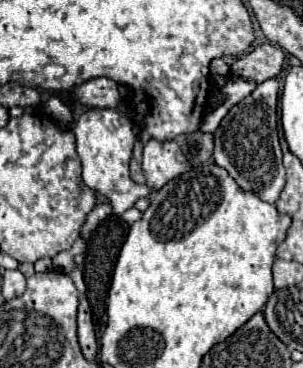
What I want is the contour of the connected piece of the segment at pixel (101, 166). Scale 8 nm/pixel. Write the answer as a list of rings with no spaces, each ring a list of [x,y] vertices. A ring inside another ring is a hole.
[[[91,108],[81,114],[73,128],[73,134],[77,140],[77,154],[83,164],[83,182],[111,200],[115,216],[121,216],[137,200],[150,194],[151,190],[147,185],[135,184],[129,178],[129,160],[133,152],[135,134],[131,128],[131,120],[125,112]]]

